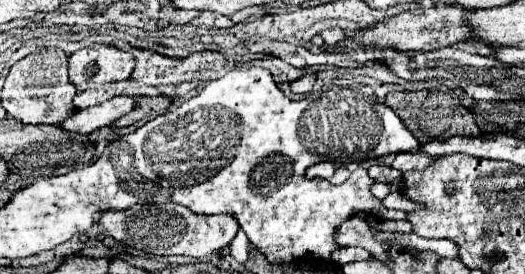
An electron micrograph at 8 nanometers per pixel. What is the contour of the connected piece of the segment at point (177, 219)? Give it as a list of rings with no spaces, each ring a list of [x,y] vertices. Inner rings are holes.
[[[175,202],[165,204],[141,204],[121,212],[105,212],[99,218],[99,224],[119,242],[143,250],[147,254],[181,254],[181,256],[207,256],[213,254],[235,238],[239,226],[231,214],[201,216],[193,214],[189,208]]]

